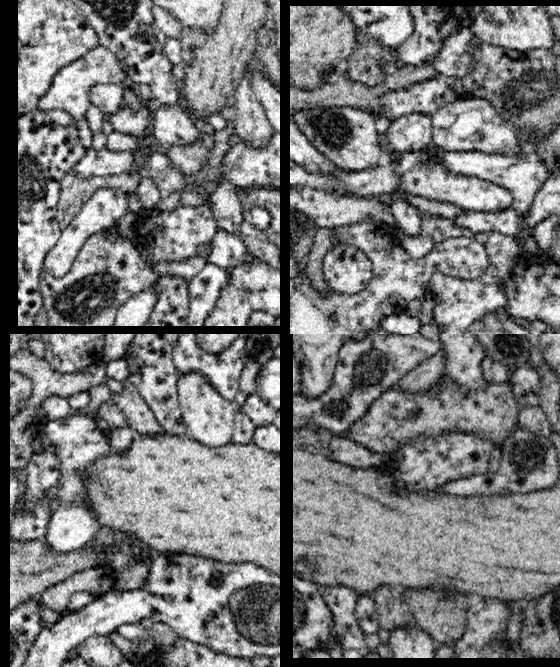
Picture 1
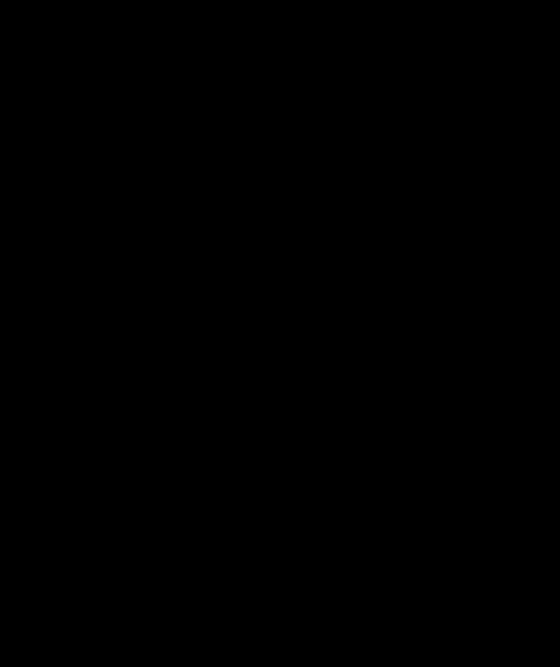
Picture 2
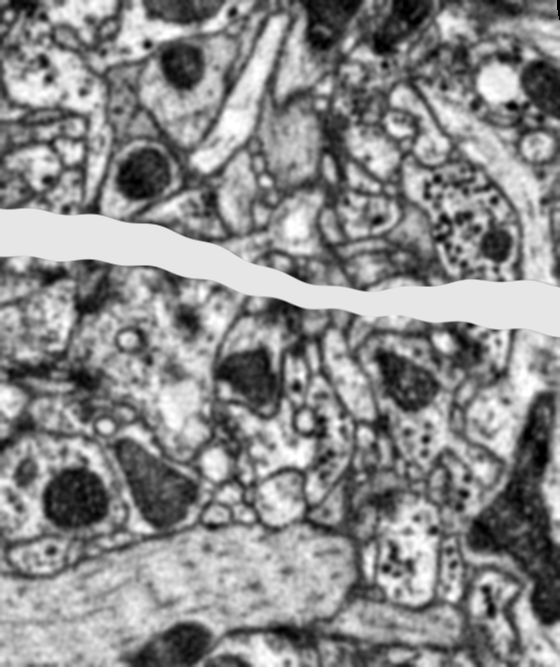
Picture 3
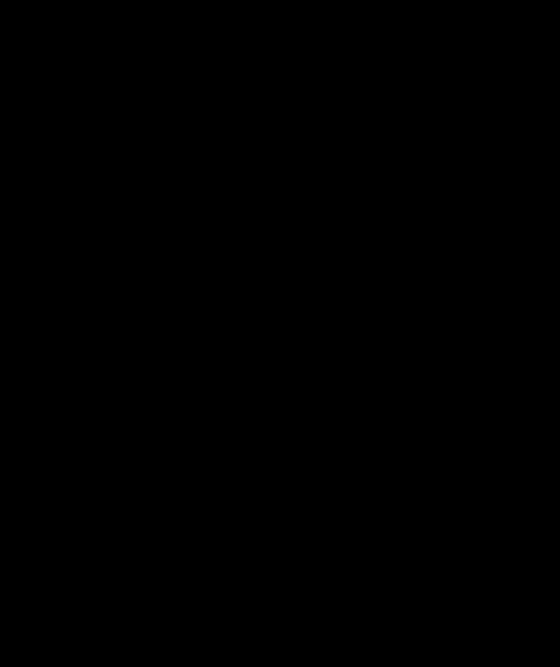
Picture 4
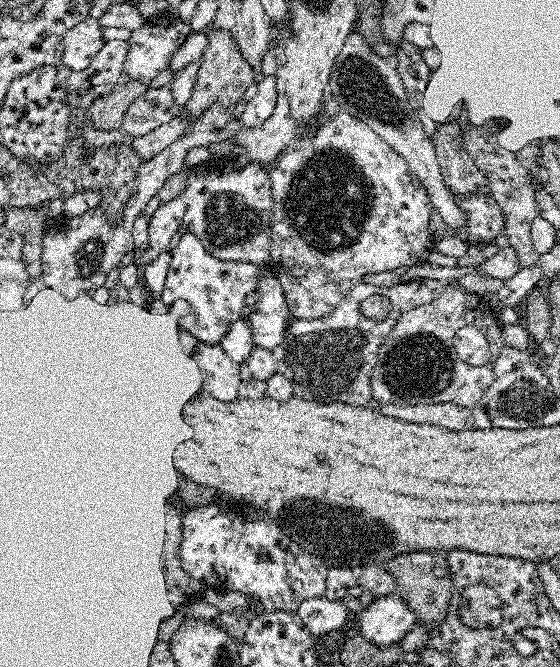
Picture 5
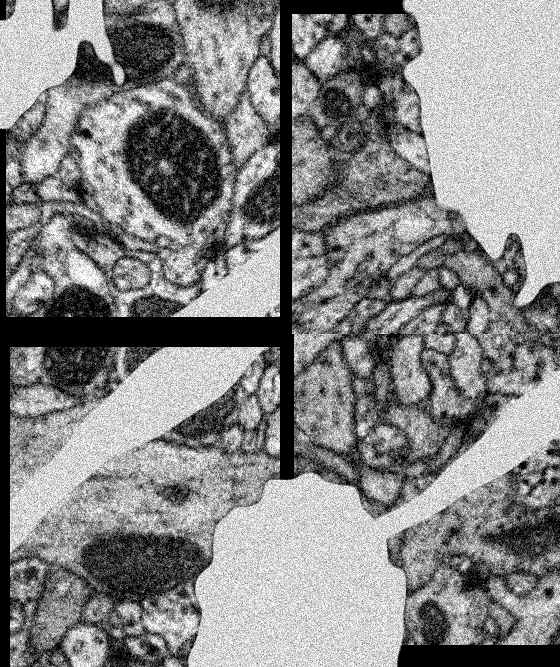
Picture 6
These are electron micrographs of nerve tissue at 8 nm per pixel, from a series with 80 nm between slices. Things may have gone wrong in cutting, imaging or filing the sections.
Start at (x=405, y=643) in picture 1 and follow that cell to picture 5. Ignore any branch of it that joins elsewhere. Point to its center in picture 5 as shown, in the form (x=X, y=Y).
(x=385, y=622)

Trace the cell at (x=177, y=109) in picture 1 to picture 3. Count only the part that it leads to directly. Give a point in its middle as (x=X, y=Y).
(x=170, y=385)

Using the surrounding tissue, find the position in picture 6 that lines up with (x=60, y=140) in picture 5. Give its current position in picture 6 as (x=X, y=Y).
(x=493, y=500)

